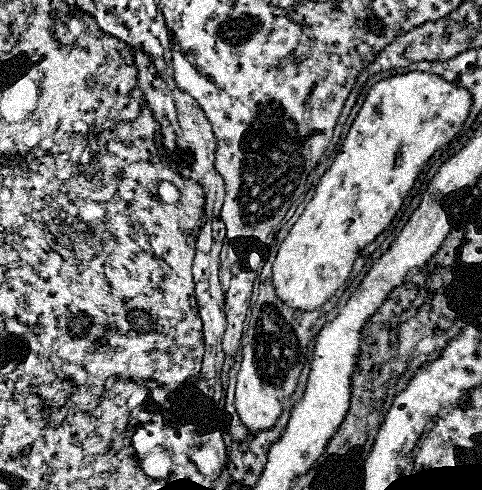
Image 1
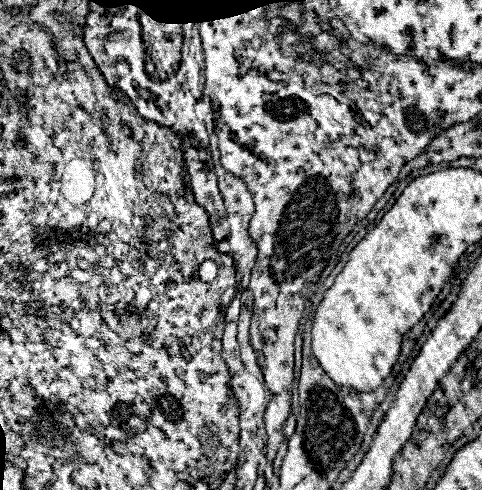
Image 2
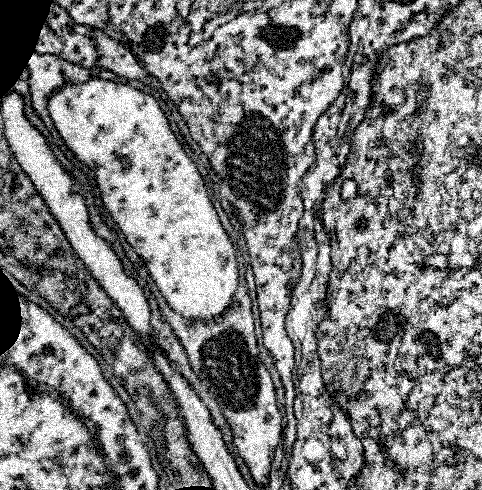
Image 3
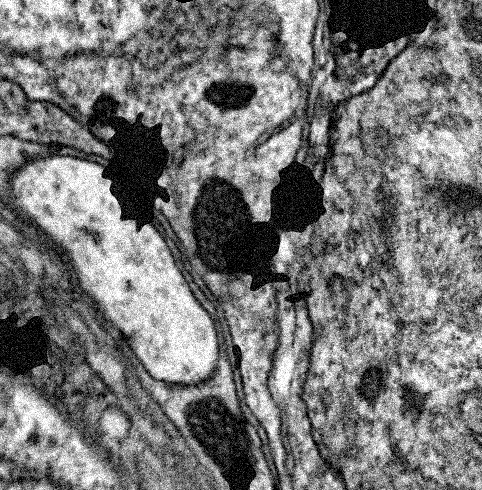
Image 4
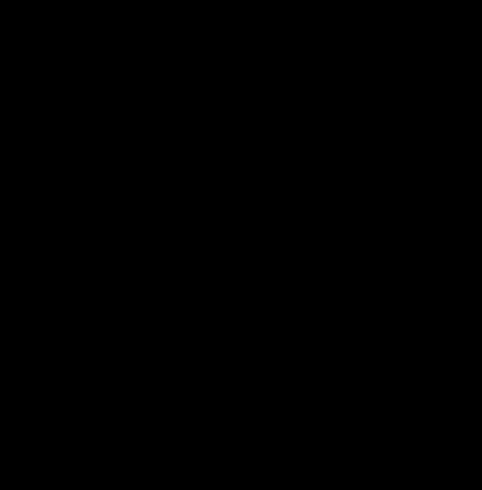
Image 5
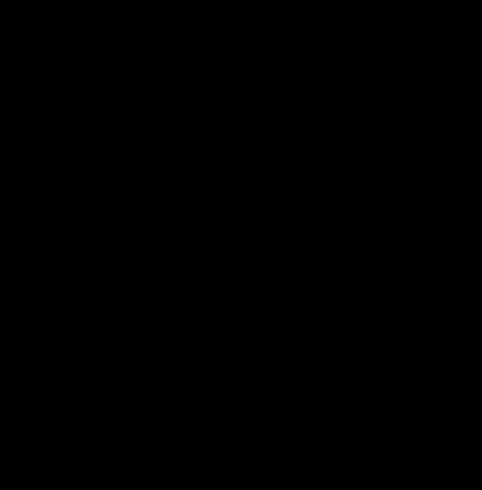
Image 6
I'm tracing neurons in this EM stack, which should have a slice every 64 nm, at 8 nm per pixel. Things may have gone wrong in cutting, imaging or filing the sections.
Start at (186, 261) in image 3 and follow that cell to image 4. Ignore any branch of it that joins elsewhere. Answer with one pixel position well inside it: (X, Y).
(123, 263)

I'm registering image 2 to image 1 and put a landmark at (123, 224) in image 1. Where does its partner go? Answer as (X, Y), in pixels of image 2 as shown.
(166, 309)

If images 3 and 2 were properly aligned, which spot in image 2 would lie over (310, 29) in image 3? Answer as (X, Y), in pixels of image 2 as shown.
(252, 102)

